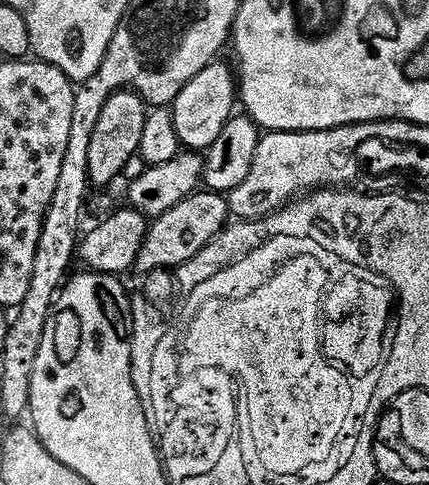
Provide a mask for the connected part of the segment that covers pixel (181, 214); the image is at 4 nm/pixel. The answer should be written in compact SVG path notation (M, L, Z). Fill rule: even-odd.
M198 192L187 196L187 200L175 204L169 212L163 212L163 216L152 219L143 246L139 248L136 273L144 276L153 269L169 270L187 264L199 256L207 244L215 241L230 222L229 199L224 193Z

